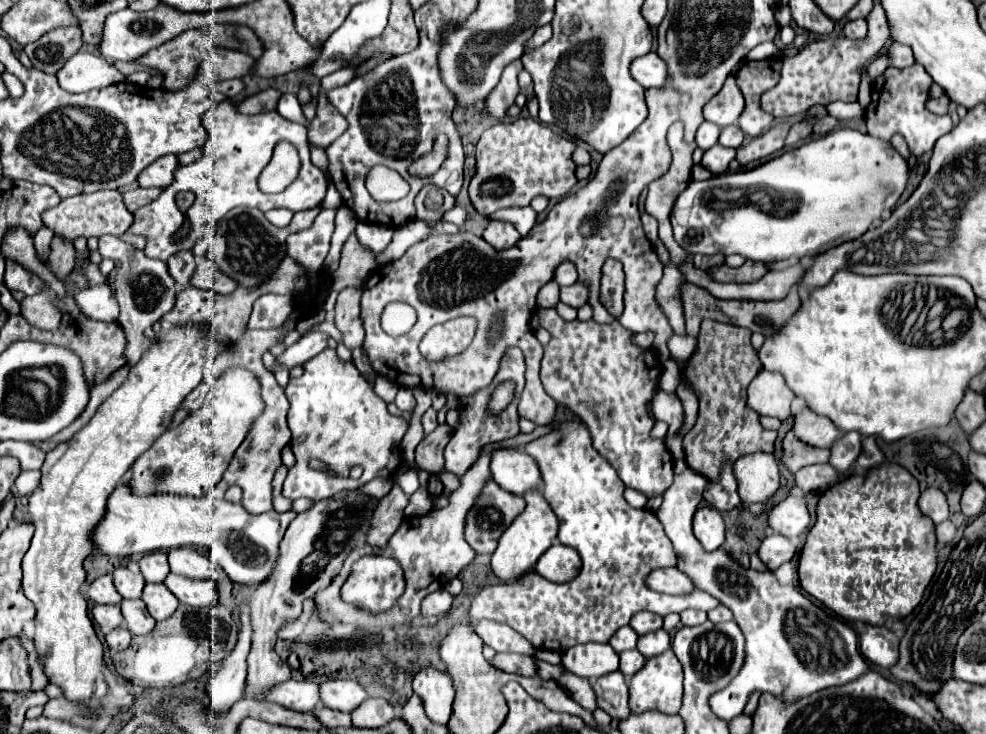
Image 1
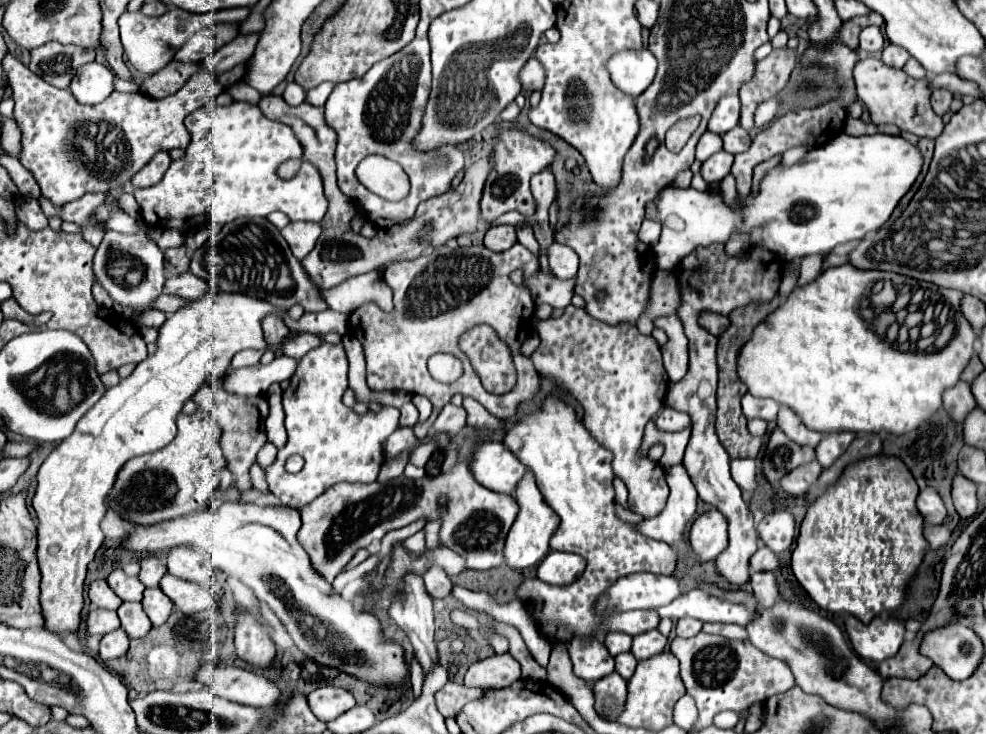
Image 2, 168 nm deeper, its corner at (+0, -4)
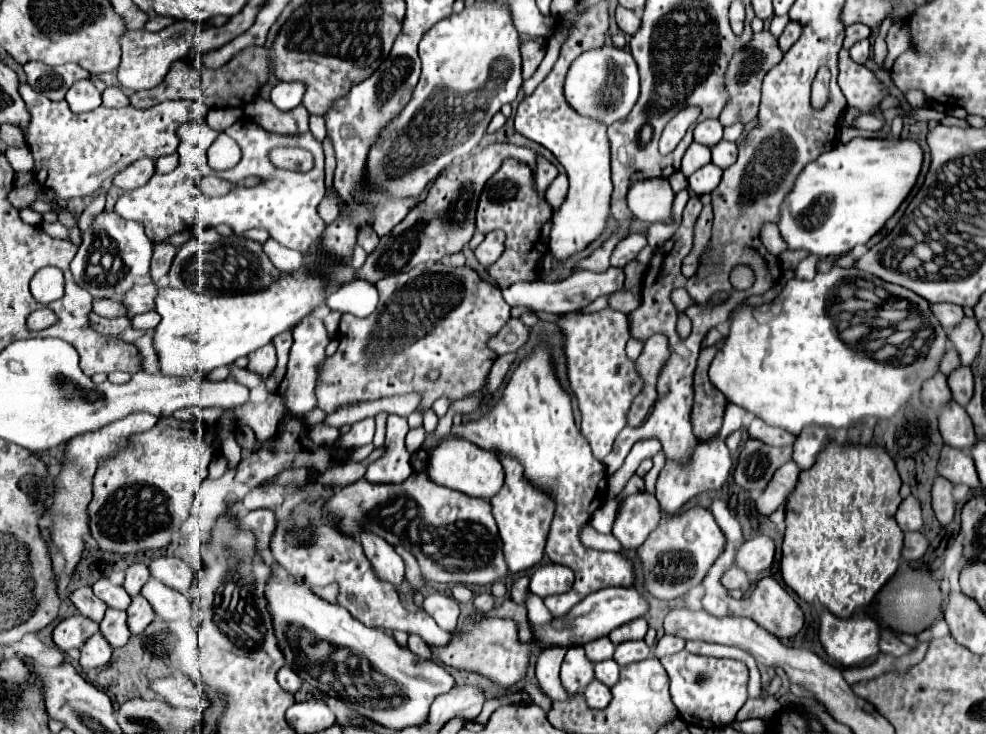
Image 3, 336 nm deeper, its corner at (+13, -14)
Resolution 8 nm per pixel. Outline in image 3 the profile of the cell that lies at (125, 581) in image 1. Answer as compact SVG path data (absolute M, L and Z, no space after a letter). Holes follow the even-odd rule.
M100 578L92 588L94 588L94 594L110 608L126 610L130 606L130 596L126 594L126 590L122 586L112 584L108 578Z

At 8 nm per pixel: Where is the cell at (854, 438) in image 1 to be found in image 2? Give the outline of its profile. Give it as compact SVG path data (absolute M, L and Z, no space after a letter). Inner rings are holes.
M837 432L837 434L825 434L823 440L819 442L817 452L817 460L823 468L829 468L847 448L849 444L855 440L853 432Z

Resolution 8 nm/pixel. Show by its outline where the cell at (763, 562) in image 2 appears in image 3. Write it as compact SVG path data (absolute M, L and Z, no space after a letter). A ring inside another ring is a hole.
M734 566L722 576L720 582L722 582L722 586L726 590L742 590L742 592L746 592L750 588L750 580L748 580L746 572L742 572L742 570L734 568Z

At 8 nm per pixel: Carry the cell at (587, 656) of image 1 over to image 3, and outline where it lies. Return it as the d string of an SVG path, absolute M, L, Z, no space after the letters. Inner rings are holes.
M568 648L560 670L560 680L568 694L582 692L594 680L594 664L586 658L584 648Z

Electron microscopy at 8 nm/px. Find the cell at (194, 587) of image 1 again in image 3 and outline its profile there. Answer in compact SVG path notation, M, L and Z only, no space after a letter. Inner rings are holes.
M150 578L146 586L142 588L142 596L150 602L154 612L162 620L180 620L192 616L192 606L186 596L180 592L168 588L166 584L158 582L156 578Z

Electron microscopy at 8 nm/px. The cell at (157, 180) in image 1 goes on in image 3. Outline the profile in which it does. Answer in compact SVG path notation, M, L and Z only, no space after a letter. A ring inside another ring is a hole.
M140 158L132 162L128 168L124 168L122 172L118 172L112 182L122 190L134 190L144 186L152 178L152 174L154 174L154 160Z

